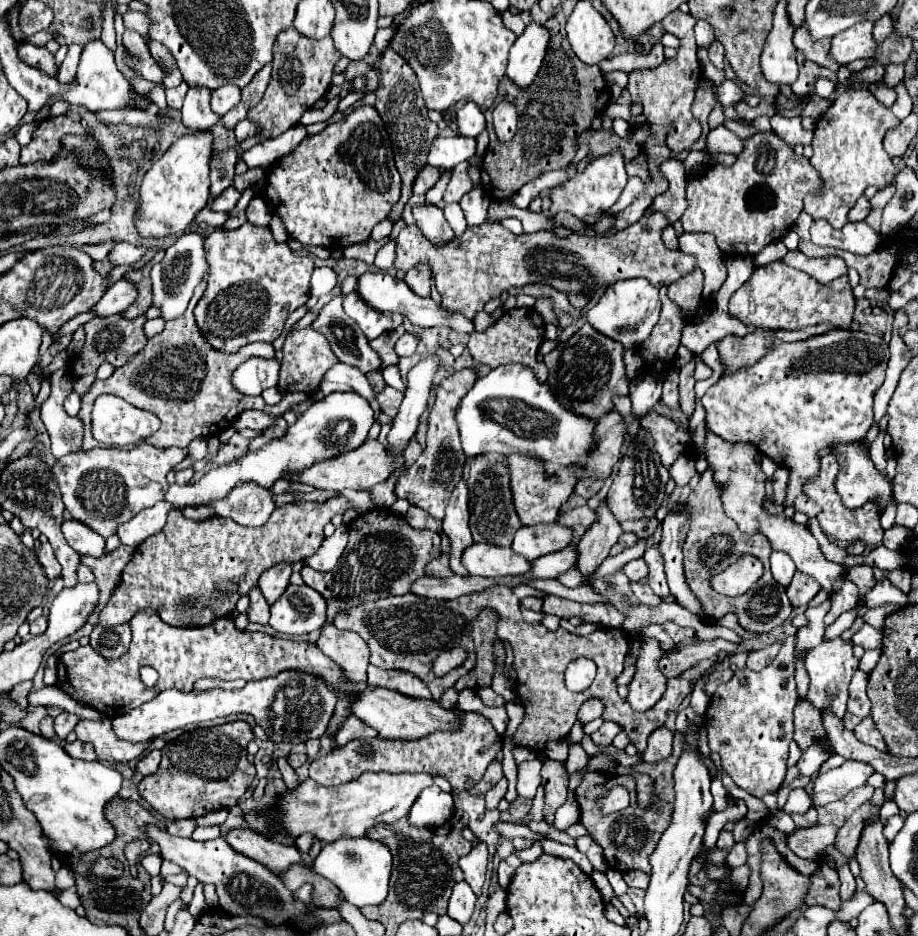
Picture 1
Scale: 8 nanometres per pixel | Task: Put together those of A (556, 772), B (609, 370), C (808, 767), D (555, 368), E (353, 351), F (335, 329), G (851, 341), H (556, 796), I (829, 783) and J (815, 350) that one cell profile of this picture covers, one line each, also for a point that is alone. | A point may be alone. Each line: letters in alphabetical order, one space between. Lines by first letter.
A H
B D
C
E F
G J
I

